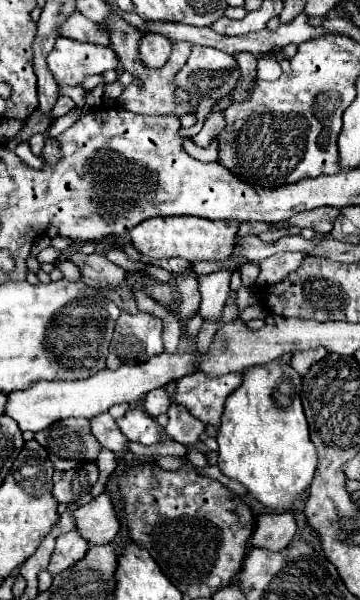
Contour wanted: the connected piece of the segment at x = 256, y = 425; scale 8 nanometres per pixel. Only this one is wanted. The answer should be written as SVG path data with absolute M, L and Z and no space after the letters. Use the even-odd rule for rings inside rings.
M283 361L245 369L241 385L225 401L217 443L221 473L243 483L267 507L289 507L311 485L319 463L301 405L299 373Z

